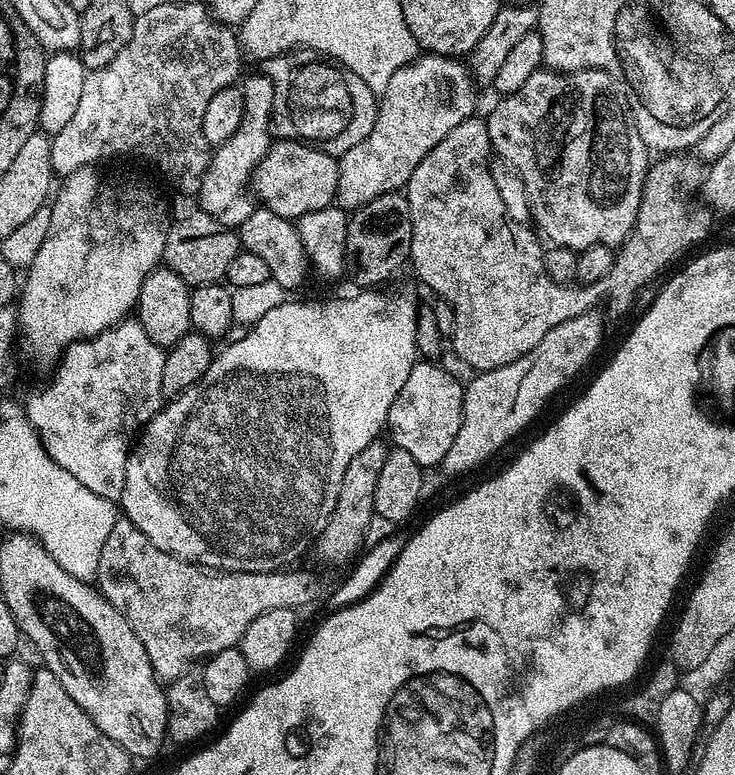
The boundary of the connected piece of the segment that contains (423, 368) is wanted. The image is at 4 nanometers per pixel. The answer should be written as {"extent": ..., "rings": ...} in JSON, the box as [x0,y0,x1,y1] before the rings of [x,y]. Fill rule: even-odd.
{"extent":[386,362,464,470],"rings":[[[418,362],[406,374],[406,382],[402,382],[402,390],[398,390],[398,398],[388,411],[388,422],[386,425],[387,435],[392,435],[391,443],[395,447],[406,450],[414,462],[420,464],[421,469],[428,470],[431,464],[443,465],[446,458],[446,450],[454,443],[454,438],[460,429],[462,414],[462,402],[464,401],[464,384],[456,381],[444,368],[439,368],[436,362]]]}

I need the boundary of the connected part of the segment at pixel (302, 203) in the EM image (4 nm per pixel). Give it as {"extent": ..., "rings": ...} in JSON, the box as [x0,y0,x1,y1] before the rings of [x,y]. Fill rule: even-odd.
{"extent":[250,139,340,222],"rings":[[[277,139],[252,171],[250,191],[253,197],[274,214],[293,222],[314,210],[333,207],[338,190],[340,166],[337,157],[325,152],[323,147],[308,144]]]}

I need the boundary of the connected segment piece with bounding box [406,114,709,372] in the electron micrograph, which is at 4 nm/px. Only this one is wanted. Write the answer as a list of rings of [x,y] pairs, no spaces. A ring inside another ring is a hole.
[[[474,114],[469,120],[458,122],[458,126],[454,126],[454,130],[450,130],[450,134],[446,134],[446,138],[442,138],[442,142],[438,142],[422,162],[418,162],[406,185],[412,223],[410,268],[416,271],[422,283],[429,284],[434,291],[448,292],[446,300],[452,305],[456,319],[450,335],[452,348],[460,355],[461,362],[469,364],[476,372],[494,370],[522,358],[522,354],[534,350],[534,346],[538,346],[554,326],[583,312],[599,309],[603,300],[608,300],[612,308],[626,307],[643,284],[650,283],[675,256],[694,247],[708,232],[709,213],[703,207],[692,208],[688,201],[688,195],[699,193],[704,183],[706,172],[701,161],[692,154],[661,155],[657,159],[660,161],[649,167],[638,206],[638,218],[623,244],[619,245],[612,269],[593,284],[577,283],[576,288],[572,288],[571,283],[559,284],[546,274],[544,248],[537,233],[527,223],[512,221],[507,216],[506,206],[502,204],[499,190],[491,178],[489,160],[488,125]]]

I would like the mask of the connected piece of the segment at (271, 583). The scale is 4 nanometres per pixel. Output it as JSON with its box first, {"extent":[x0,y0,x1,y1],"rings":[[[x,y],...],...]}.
{"extent":[94,518,316,682],"rings":[[[118,518],[114,522],[114,530],[110,530],[102,546],[94,584],[118,611],[124,613],[134,634],[138,634],[138,642],[146,648],[146,658],[150,658],[156,679],[161,682],[177,680],[195,665],[192,664],[195,660],[204,662],[222,650],[237,647],[242,634],[246,634],[246,626],[250,626],[254,618],[266,614],[266,610],[301,610],[316,596],[316,580],[308,572],[281,570],[213,574],[174,554],[166,554],[166,550],[158,550],[158,546],[154,546],[154,542],[150,542],[150,538],[146,538],[146,534],[126,518]]]}

